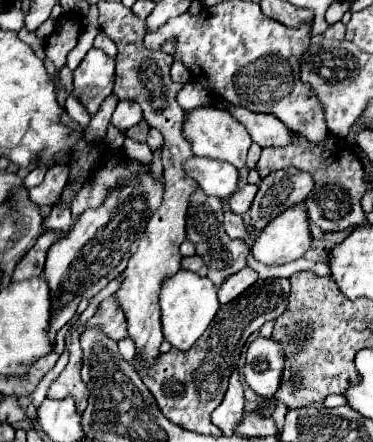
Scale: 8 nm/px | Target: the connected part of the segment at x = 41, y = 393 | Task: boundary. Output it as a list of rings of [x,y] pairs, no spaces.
[[[67,349],[60,355],[56,365],[40,381],[37,389],[32,394],[33,404],[37,408],[47,396],[47,390],[51,383],[59,376],[68,363],[69,353]]]

